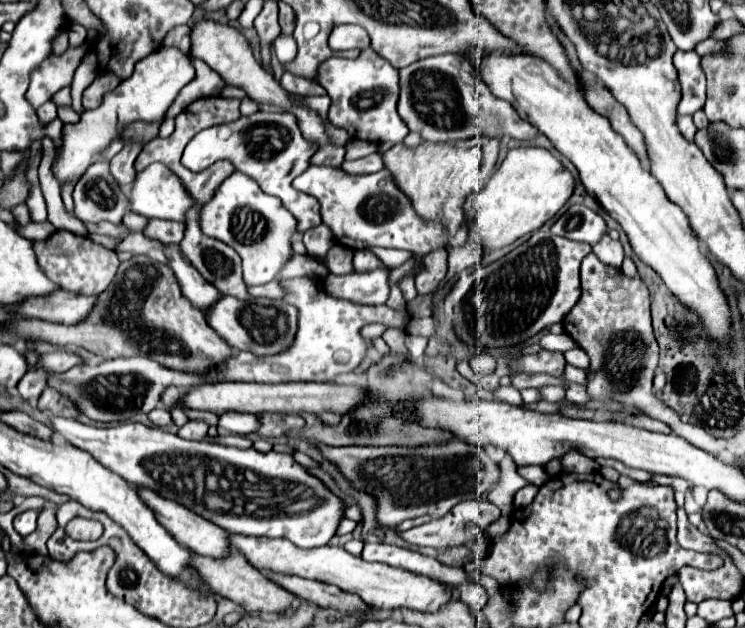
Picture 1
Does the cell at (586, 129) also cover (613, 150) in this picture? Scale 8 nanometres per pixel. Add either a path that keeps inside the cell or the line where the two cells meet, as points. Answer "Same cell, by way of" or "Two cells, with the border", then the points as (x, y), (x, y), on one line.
Same cell, by way of (596, 138)

